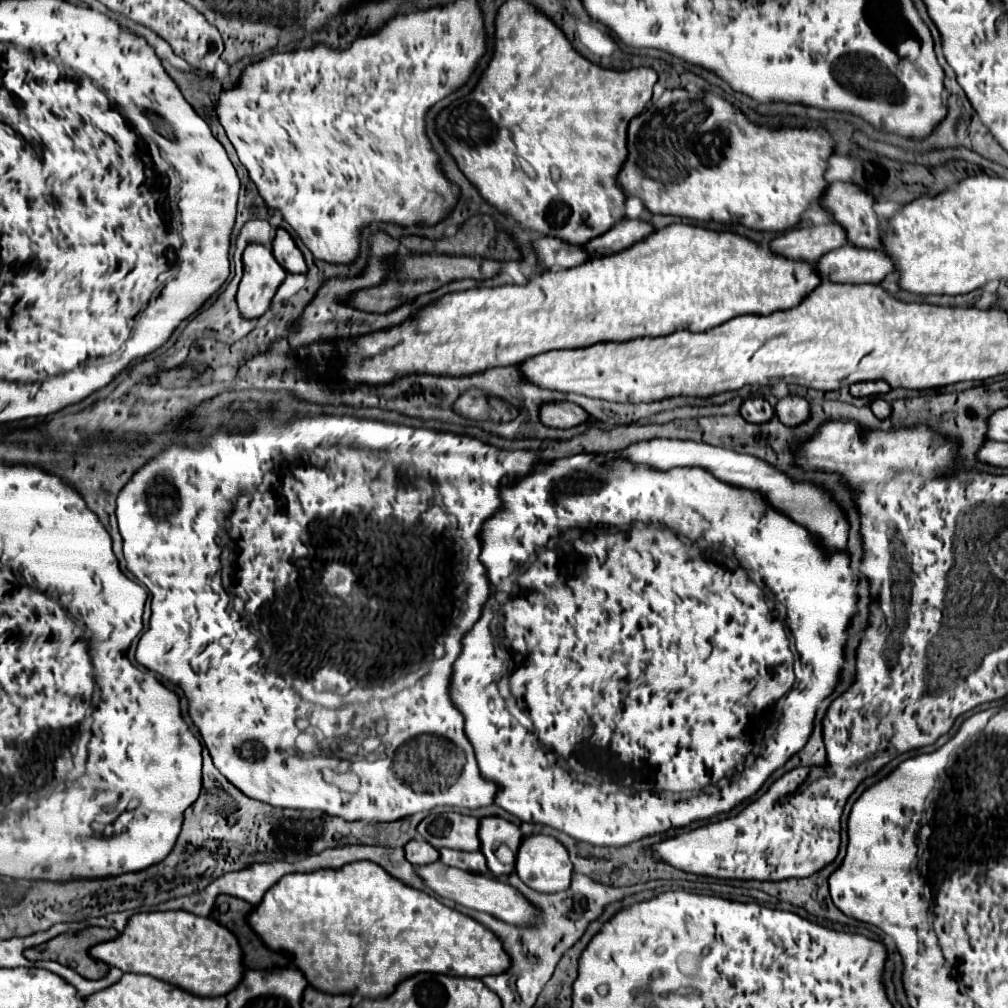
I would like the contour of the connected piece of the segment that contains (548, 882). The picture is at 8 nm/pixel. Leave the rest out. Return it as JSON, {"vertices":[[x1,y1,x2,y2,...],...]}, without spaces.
{"vertices":[[532,834,522,840,522,846,516,856,516,874,522,878,522,882,528,888,532,888,536,892,544,892,544,894,554,894,554,892,568,890,574,870,572,870,570,858,568,858,568,850,556,838]]}

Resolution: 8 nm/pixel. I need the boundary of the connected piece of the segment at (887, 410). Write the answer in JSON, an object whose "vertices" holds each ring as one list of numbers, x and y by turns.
{"vertices":[[876,398,874,402,872,402,872,412,874,412,874,416,876,418,880,418,880,420,884,420,884,418,890,418,890,414,892,414,892,406,886,402,886,400,882,400,882,398]]}

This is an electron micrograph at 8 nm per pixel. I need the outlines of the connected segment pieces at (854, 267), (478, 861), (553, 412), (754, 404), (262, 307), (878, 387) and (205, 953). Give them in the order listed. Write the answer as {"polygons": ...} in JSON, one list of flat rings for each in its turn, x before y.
{"polygons":[[[850,244,816,262,816,274,836,284,878,284,892,270,892,260,880,250,862,250]],[[440,850,440,862,446,866,454,866,466,872,476,872,476,874,488,874,486,858,482,852,460,852,460,850]],[[556,402,540,408,540,420,550,428,574,428,588,422,588,414,572,402]],[[748,398,742,402,740,414,752,424,764,424,774,418,774,408,764,398]],[[250,242,242,254,244,274,238,286,238,306,244,318,260,318,270,310,270,300,286,276,270,248]],[[876,380,876,382,856,382,850,386,850,394,854,398,864,398,864,396,878,396,878,394,886,394,890,390,890,386,884,380]],[[176,910,176,912,138,912,128,920,124,932,118,934,118,938,96,944,90,954,92,954,92,958,96,958,108,966,120,968,122,972,154,976,172,986,180,986,182,990,196,994,196,996,224,996,228,990,232,990,240,982,242,972,244,972,242,950,238,946,236,936,228,928,224,928,222,924,218,924,210,918,194,916,190,912,180,912,180,910]]]}

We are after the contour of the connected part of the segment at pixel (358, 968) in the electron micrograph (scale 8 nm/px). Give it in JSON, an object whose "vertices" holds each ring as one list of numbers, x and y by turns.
{"vertices":[[352,862,340,870,314,870,308,874,286,874,260,906,248,914,250,928,272,950,290,958,292,966,304,972,310,986,326,994,360,994,362,998,388,996,404,978,418,972,482,978,500,974,510,966,502,942,480,922,444,906,422,890,396,882,374,862]]}

